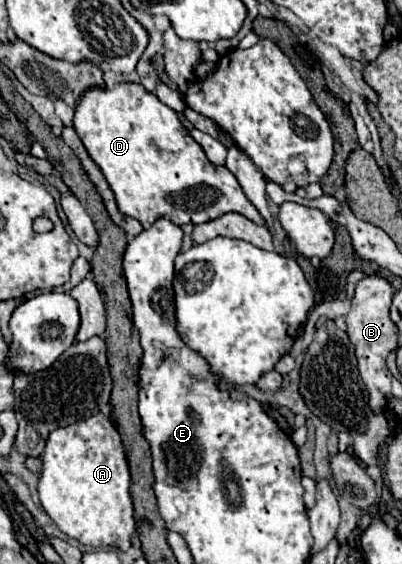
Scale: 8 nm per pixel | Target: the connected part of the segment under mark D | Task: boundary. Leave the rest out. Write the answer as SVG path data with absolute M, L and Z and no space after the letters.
M121 82L115 88L101 88L101 86L87 88L75 106L73 128L79 134L89 156L105 174L111 190L115 192L119 210L139 220L142 225L152 225L159 216L165 216L179 226L189 222L203 224L223 214L237 212L253 220L255 224L265 226L261 212L243 194L237 178L225 166L211 164L203 148L191 138L189 130L181 124L177 112L171 110L167 104L163 104L155 94L147 92L141 84Z

